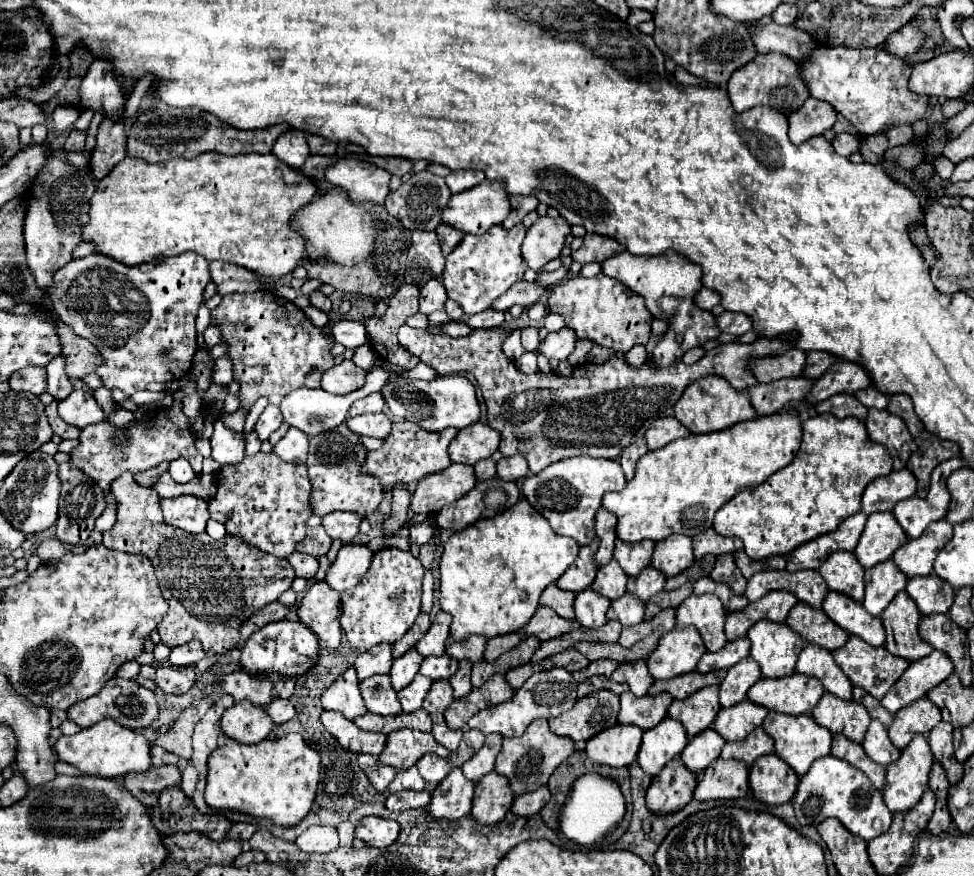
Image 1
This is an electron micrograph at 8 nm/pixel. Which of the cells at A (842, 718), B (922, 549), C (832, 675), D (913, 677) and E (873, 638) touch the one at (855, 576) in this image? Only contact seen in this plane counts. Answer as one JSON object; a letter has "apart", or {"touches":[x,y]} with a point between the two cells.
{"A":"apart","B":"apart","C":"apart","D":"apart","E":{"touches":[845,595]}}

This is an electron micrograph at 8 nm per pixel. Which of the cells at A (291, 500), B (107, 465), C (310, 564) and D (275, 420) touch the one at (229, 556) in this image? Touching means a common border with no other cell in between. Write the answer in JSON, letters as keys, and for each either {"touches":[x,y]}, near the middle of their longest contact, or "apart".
{"A":{"touches":[255,546]},"B":{"touches":[118,476]},"C":{"touches":[291,566]},"D":"apart"}

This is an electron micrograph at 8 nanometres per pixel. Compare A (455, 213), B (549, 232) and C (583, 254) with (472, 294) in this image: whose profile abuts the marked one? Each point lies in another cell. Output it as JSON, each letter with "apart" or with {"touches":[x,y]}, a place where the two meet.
{"A":{"touches":[483,232]},"B":{"touches":[520,249]},"C":"apart"}

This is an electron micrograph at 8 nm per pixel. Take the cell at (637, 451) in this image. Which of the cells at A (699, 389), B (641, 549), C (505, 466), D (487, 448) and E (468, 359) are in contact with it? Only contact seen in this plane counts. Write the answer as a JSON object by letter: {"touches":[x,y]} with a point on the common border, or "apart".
{"A":"apart","B":"apart","C":"apart","D":"apart","E":{"touches":[625,448]}}

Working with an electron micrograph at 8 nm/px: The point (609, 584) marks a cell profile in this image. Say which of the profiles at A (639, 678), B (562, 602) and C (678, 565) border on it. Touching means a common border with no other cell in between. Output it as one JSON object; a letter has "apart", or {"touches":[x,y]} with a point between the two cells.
{"A":"apart","B":"apart","C":"apart"}

